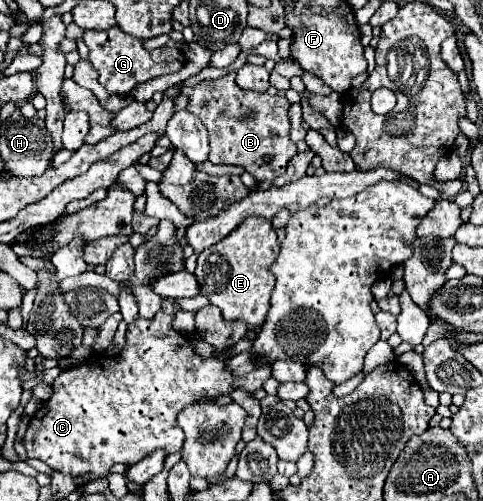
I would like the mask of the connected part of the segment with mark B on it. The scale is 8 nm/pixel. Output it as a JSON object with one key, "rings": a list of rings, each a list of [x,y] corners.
{"rings":[[[234,72],[218,80],[202,80],[194,88],[182,88],[190,96],[188,110],[202,120],[210,134],[210,162],[212,164],[234,164],[244,166],[256,180],[276,180],[286,172],[288,162],[298,152],[290,140],[286,96],[272,96],[268,92],[250,92],[238,88]]]}

